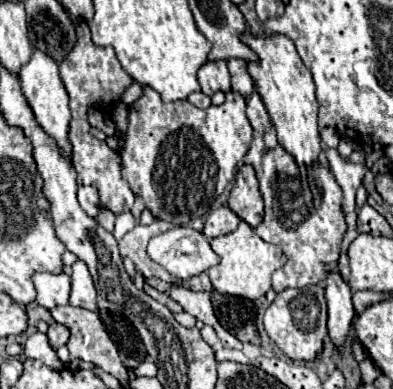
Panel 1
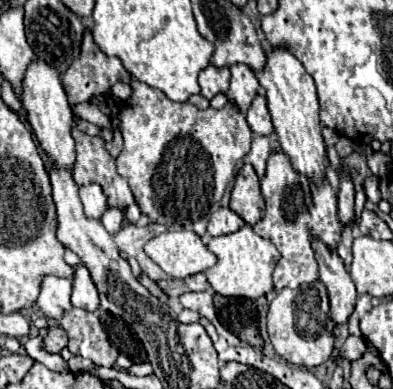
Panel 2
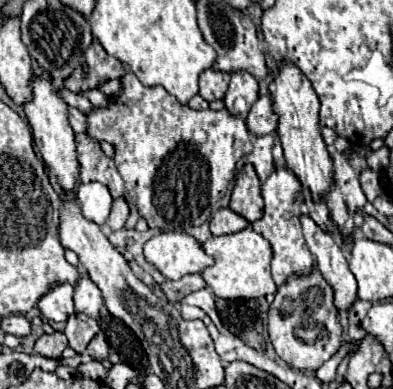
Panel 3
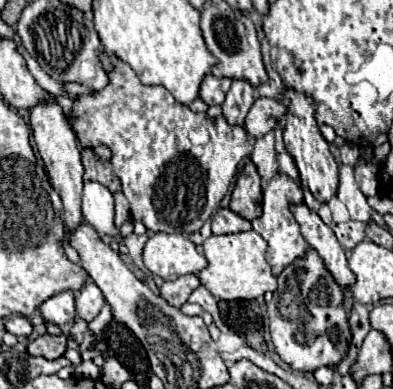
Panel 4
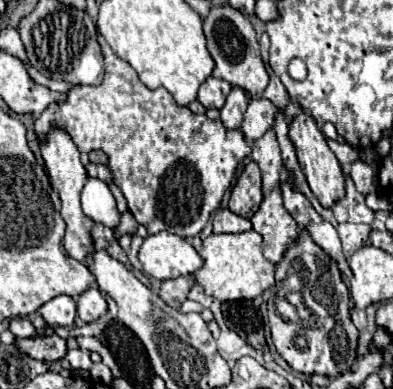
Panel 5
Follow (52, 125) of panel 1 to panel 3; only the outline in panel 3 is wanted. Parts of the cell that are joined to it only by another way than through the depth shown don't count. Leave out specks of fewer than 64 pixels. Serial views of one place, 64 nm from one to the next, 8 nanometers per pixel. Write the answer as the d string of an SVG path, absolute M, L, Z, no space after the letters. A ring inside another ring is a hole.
M46 74L44 78L34 78L32 80L32 102L28 102L24 106L26 118L30 122L32 128L32 136L34 136L34 144L38 146L48 172L54 180L54 184L62 190L62 192L74 192L78 188L78 174L80 174L80 164L76 158L76 140L74 140L74 130L68 124L68 104L56 94L52 78Z

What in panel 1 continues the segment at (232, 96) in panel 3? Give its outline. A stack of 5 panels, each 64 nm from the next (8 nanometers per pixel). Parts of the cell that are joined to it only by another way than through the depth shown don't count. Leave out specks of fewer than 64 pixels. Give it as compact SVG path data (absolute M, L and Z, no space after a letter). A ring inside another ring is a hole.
M230 60L228 62L230 74L232 74L232 90L238 92L242 98L250 98L254 92L254 80L248 74L244 60Z

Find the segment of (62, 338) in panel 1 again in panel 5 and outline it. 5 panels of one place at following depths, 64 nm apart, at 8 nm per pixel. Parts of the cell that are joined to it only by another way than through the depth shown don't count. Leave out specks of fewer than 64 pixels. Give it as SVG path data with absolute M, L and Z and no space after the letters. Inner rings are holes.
M34 336L34 338L26 338L26 340L16 340L14 346L28 354L34 360L44 360L44 362L54 362L66 356L66 340L62 340L60 336Z

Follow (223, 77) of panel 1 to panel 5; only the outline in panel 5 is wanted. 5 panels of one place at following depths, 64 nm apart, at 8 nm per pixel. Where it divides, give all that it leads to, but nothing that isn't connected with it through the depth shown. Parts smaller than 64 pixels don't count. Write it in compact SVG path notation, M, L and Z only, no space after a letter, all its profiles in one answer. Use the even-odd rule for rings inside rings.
M210 76L198 90L198 102L204 108L218 108L220 110L226 102L226 96L230 94L230 90L232 90L232 86L228 82Z

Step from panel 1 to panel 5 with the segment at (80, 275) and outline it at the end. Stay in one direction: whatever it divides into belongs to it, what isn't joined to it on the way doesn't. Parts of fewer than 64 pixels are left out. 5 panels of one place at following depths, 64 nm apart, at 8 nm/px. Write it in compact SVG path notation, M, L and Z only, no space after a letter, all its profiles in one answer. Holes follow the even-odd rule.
M96 286L88 288L76 302L78 306L78 316L84 320L84 322L94 322L98 320L100 316L106 314L108 310L108 304L104 300L104 296L100 294L100 290Z

